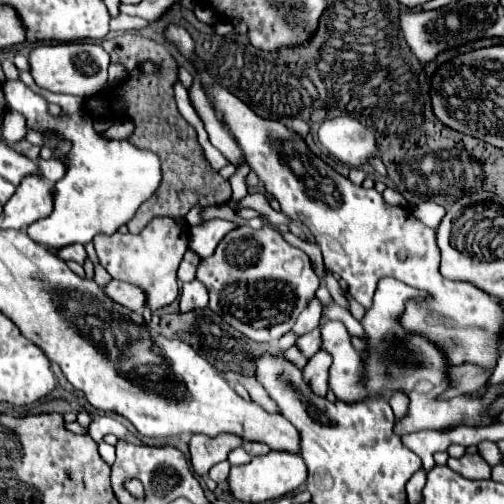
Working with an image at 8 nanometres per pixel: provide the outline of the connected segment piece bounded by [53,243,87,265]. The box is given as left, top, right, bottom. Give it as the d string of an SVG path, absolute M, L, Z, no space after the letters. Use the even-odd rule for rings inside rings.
M79 243L67 245L67 247L57 249L57 251L53 251L53 253L55 253L57 257L61 257L63 261L77 261L77 263L81 263L81 265L83 265L83 261L87 259L87 253L85 253L83 245L79 245Z

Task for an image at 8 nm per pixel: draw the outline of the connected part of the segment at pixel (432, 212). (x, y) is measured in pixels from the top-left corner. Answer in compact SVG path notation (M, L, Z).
M424 201L420 203L416 210L413 210L413 215L423 223L423 225L435 229L435 227L439 226L443 215L445 215L445 209L439 207L439 205L435 205L435 203L431 201Z

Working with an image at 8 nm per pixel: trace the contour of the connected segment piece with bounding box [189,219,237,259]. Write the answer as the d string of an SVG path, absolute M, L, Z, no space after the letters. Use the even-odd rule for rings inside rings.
M221 219L206 221L201 227L189 227L189 249L205 259L214 253L219 241L236 227L235 223Z

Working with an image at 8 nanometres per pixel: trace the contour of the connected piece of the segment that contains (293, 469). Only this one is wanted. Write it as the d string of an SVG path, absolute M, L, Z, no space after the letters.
M269 451L267 455L253 457L251 463L231 467L229 473L229 487L231 493L241 501L271 501L277 497L283 497L287 493L297 491L307 479L307 465L301 457L301 453L289 453L289 451Z

